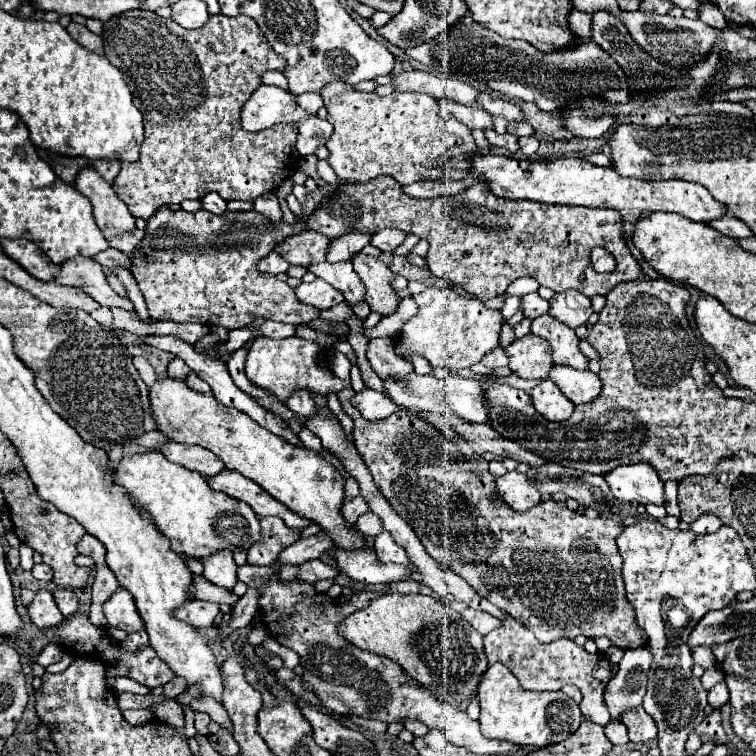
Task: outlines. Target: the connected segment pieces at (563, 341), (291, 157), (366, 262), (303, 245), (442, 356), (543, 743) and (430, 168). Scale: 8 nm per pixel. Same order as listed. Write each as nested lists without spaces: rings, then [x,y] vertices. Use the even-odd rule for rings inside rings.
[[[547,313],[533,319],[531,333],[543,337],[553,347],[553,363],[567,365],[579,371],[589,369],[589,359],[579,351],[579,339],[573,329],[555,321]]]
[[[135,9],[135,11],[125,11],[121,15],[111,17],[109,21],[103,23],[103,41],[105,41],[105,57],[111,61],[111,65],[115,65],[121,73],[123,73],[123,81],[127,81],[131,93],[133,93],[133,103],[135,107],[143,113],[143,125],[145,125],[145,141],[141,145],[141,159],[135,163],[123,161],[121,163],[121,171],[113,183],[113,189],[117,193],[117,197],[129,207],[133,217],[141,217],[141,219],[149,219],[153,217],[153,213],[169,203],[181,203],[185,199],[201,199],[203,195],[215,191],[219,193],[225,201],[231,199],[241,199],[241,201],[255,201],[257,197],[275,191],[279,187],[281,181],[285,181],[301,163],[301,157],[295,149],[295,141],[297,141],[297,129],[293,125],[273,125],[271,129],[259,131],[259,133],[247,133],[241,127],[241,107],[243,103],[251,97],[251,93],[261,85],[261,75],[265,71],[283,71],[285,67],[285,59],[281,55],[277,55],[271,45],[267,43],[267,39],[263,37],[261,29],[255,25],[255,21],[247,15],[237,15],[237,17],[225,17],[225,15],[213,15],[209,17],[209,21],[201,27],[201,29],[183,29],[181,25],[177,25],[171,19],[161,19],[157,13],[153,11],[143,11],[143,9]]]
[[[357,253],[353,257],[353,267],[367,287],[365,301],[369,303],[371,311],[379,313],[381,317],[389,317],[397,313],[401,299],[397,297],[397,291],[391,285],[395,277],[391,269],[385,263],[381,263],[377,257],[367,257],[363,253]]]
[[[303,231],[287,237],[277,253],[289,263],[299,267],[309,267],[313,263],[325,261],[325,251],[329,247],[329,239],[317,231]]]
[[[429,287],[419,295],[413,295],[417,301],[417,315],[411,317],[401,333],[397,353],[419,353],[433,367],[447,367],[453,371],[471,367],[481,361],[483,355],[493,351],[499,345],[499,331],[503,325],[503,317],[499,311],[491,311],[483,307],[479,299],[461,297],[451,289]]]
[[[493,663],[479,683],[481,731],[487,739],[509,741],[519,747],[547,747],[565,741],[581,723],[579,705],[563,691],[525,691],[503,663]]]
[[[337,81],[331,85],[325,85],[321,89],[325,107],[327,107],[327,121],[335,127],[333,135],[325,143],[329,149],[327,163],[333,167],[335,175],[341,181],[353,181],[353,183],[363,183],[371,181],[381,175],[389,175],[401,185],[415,183],[419,179],[431,179],[433,173],[437,173],[443,163],[447,162],[447,155],[443,151],[443,121],[439,117],[439,105],[433,97],[421,95],[421,93],[397,93],[393,91],[387,97],[379,97],[375,93],[359,93],[353,91],[351,85]]]

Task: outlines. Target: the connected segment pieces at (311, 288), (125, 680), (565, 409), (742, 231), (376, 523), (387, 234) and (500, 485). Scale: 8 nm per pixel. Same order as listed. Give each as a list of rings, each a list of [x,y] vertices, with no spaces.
[[[315,279],[313,283],[301,283],[295,289],[295,295],[299,301],[303,301],[305,305],[313,305],[319,311],[335,307],[337,303],[343,301],[343,293],[323,279]]]
[[[105,677],[107,685],[116,693],[130,692],[135,694],[147,695],[151,690],[128,677]]]
[[[551,379],[541,381],[533,391],[531,399],[535,409],[547,419],[547,421],[565,421],[573,415],[575,405],[555,387]]]
[[[725,213],[725,215],[719,217],[719,219],[709,221],[709,225],[711,225],[713,229],[721,231],[723,235],[731,237],[731,239],[741,239],[741,237],[751,237],[751,235],[753,235],[743,221],[739,221],[737,217],[733,217],[733,215],[729,215],[729,213]]]
[[[371,511],[363,513],[363,515],[357,519],[357,525],[355,525],[355,527],[357,527],[365,537],[377,537],[377,533],[383,531],[381,519],[379,519],[375,513],[371,513]]]
[[[383,229],[371,237],[371,245],[383,253],[391,253],[395,247],[399,247],[403,243],[405,237],[407,235],[403,235],[399,229]]]
[[[509,471],[507,475],[499,477],[495,483],[497,499],[507,505],[513,511],[527,511],[541,501],[541,493],[529,483],[529,479],[523,473]]]

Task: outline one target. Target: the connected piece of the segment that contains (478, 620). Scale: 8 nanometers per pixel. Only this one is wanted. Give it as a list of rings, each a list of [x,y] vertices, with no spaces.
[[[463,609],[461,615],[463,615],[463,619],[465,619],[467,623],[471,623],[473,629],[477,629],[481,635],[487,635],[489,631],[493,631],[493,629],[497,629],[497,627],[501,625],[501,621],[499,621],[497,617],[485,613],[485,611],[477,611],[477,609]]]

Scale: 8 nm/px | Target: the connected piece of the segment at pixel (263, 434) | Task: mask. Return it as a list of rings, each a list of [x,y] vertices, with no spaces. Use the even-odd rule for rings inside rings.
[[[161,375],[149,389],[149,399],[159,431],[171,441],[209,449],[225,463],[227,469],[259,483],[261,489],[265,489],[273,499],[297,515],[319,523],[321,529],[333,537],[339,549],[363,549],[367,545],[367,539],[363,539],[361,533],[347,529],[341,515],[341,505],[345,499],[343,475],[315,451],[289,445],[287,441],[263,429],[245,413],[221,405],[213,395],[203,395],[189,389],[181,379]]]

